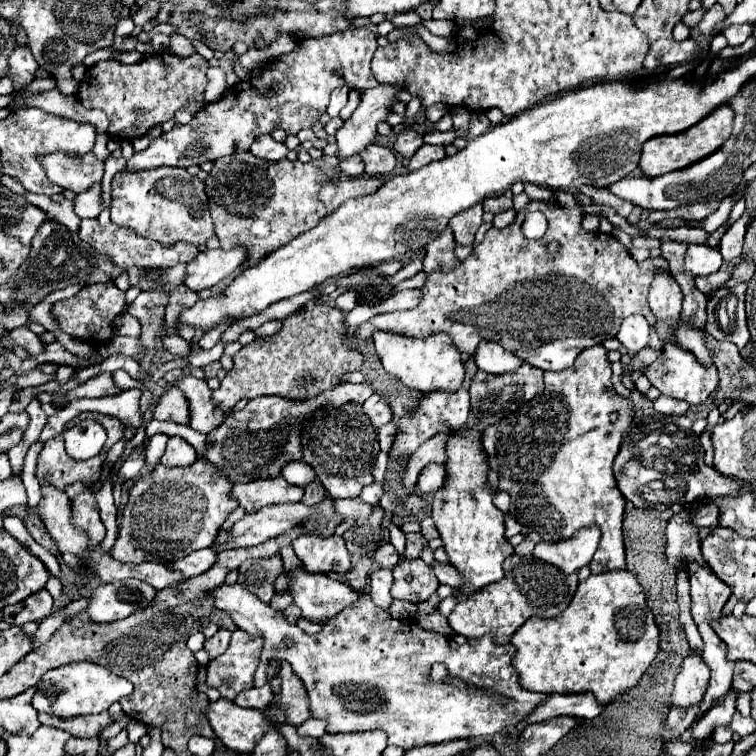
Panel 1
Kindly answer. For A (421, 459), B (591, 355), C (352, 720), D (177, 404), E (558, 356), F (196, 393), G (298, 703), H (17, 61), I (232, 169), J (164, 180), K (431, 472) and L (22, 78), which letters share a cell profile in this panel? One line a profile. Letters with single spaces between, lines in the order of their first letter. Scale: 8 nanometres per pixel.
A
B
C
D
E
F
G
H L
I
J
K

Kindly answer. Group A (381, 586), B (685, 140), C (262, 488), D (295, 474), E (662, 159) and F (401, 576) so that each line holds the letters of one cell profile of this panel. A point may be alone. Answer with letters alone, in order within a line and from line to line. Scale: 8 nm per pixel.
A
B E
C
D
F

